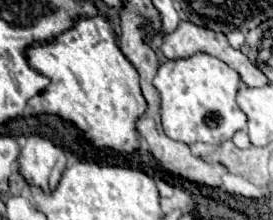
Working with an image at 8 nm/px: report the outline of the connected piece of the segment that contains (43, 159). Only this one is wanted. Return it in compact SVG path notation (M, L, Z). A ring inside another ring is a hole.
M29 136L19 158L19 174L27 184L37 184L43 192L57 188L61 172L65 170L67 156L51 140L43 136Z

